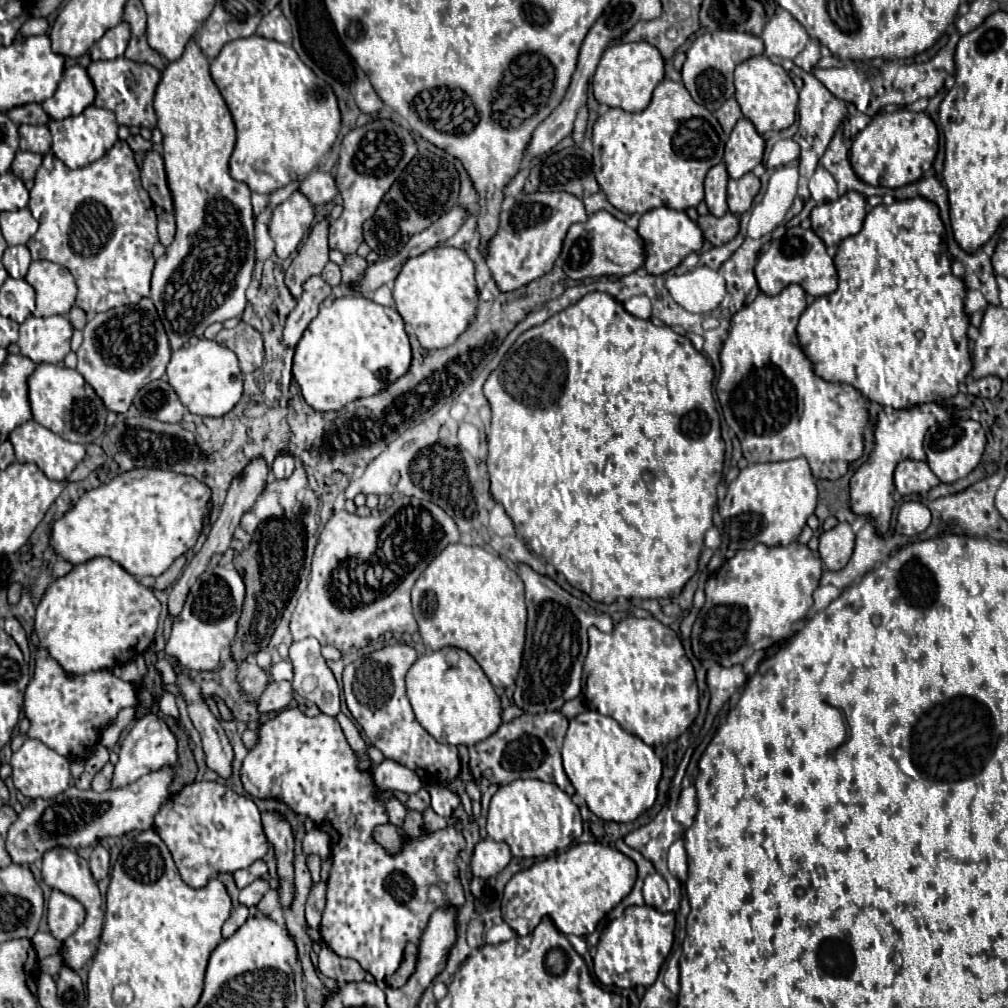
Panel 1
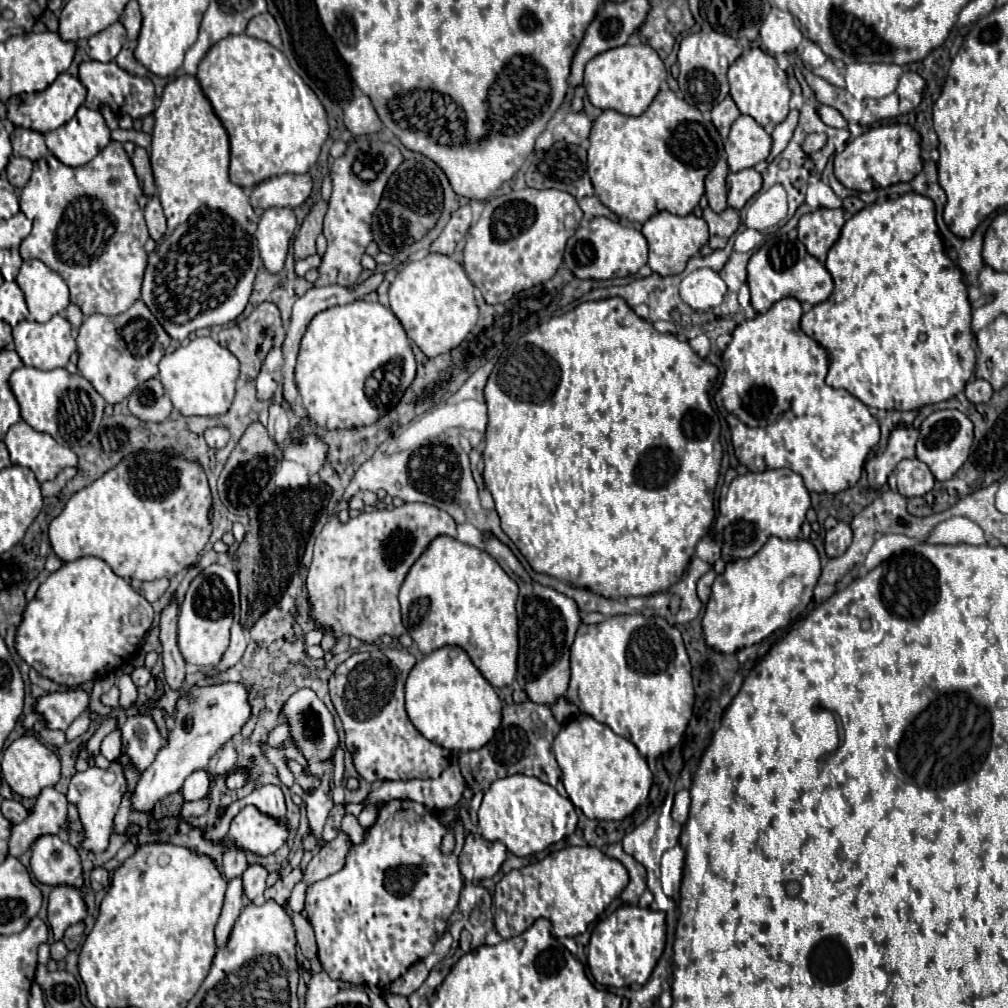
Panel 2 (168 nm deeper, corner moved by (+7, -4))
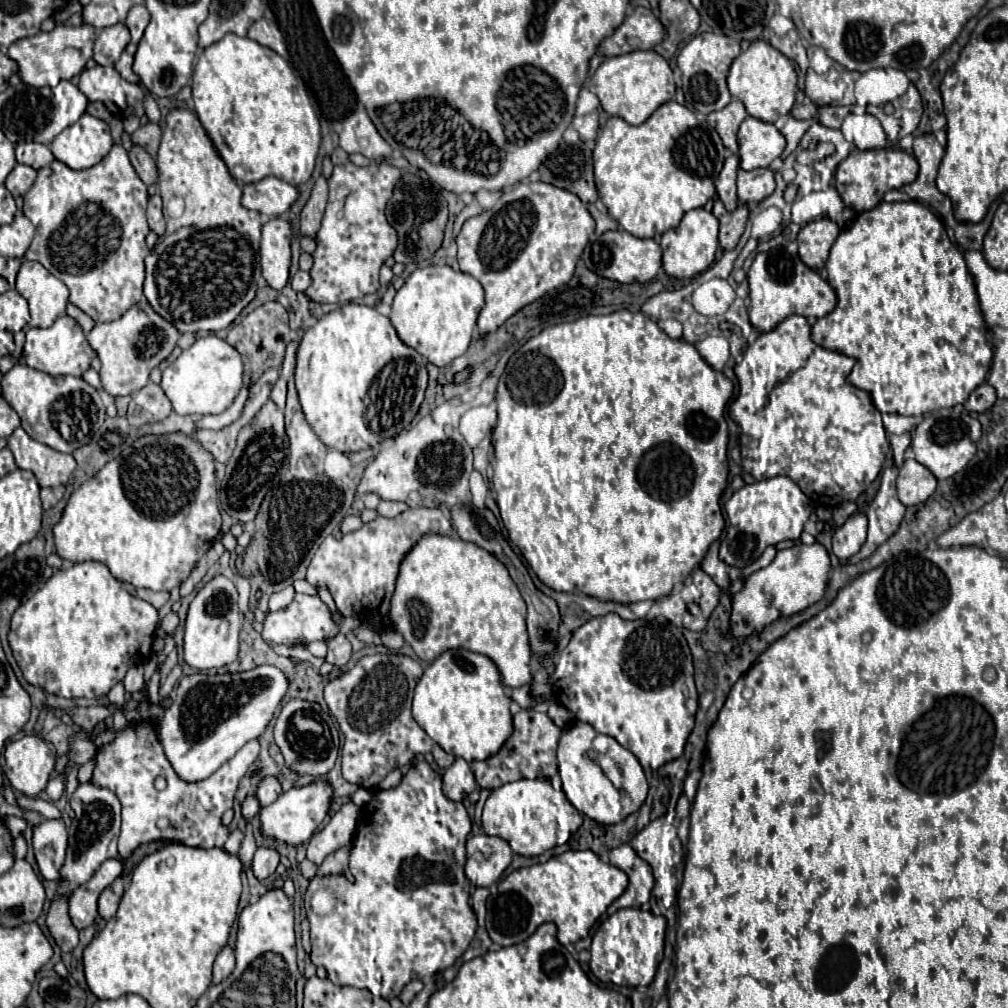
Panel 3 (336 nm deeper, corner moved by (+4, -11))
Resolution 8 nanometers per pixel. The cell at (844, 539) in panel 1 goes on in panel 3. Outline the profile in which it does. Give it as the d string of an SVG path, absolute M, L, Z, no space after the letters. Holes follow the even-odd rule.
M861 512L861 514L847 518L847 522L841 528L835 530L835 534L833 534L833 554L839 560L847 560L855 552L859 552L865 538L867 538L867 518Z

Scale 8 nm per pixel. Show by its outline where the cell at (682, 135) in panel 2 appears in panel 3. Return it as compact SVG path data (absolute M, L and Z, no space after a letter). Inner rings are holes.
M671 100L661 104L647 122L639 126L627 124L623 118L609 118L603 126L595 150L595 184L599 198L607 206L609 214L633 236L655 238L665 230L675 228L685 212L703 208L707 200L715 194L713 180L719 176L725 162L725 146L719 134L707 124L705 118L691 112L687 106Z

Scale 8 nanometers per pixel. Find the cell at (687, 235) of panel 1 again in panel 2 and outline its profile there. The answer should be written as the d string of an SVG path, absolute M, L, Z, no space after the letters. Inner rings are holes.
M660 211L642 225L642 233L648 239L648 247L650 247L648 267L658 275L682 273L686 269L688 259L696 255L702 245L708 243L708 225L702 217L696 217L694 213L680 217L668 211Z

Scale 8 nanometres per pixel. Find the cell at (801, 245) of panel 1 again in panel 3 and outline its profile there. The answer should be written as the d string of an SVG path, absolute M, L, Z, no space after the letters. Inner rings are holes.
M785 248L757 254L751 270L747 272L747 278L749 278L749 288L751 288L749 320L757 330L769 332L771 328L775 328L775 324L779 324L779 320L791 314L801 314L805 318L807 316L823 318L837 304L837 294L829 286L829 282L823 280L817 270L805 266L799 254L791 254Z

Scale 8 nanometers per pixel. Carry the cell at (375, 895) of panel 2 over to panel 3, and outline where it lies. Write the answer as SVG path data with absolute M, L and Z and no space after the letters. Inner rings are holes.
M418 761L416 765L409 769L409 772L403 776L401 784L395 788L395 790L379 790L373 800L369 804L365 804L363 808L363 814L361 814L361 820L359 820L359 828L355 832L355 840L353 840L353 848L351 848L351 874L353 874L353 882L349 882L347 878L343 876L335 876L335 878L313 878L303 900L305 900L305 908L307 908L307 918L311 922L311 944L313 944L313 950L311 950L311 962L315 966L323 966L327 970L327 978L337 984L337 986L353 986L353 988L365 988L369 990L371 994L375 996L381 996L385 1000L391 1000L395 996L399 996L399 992L403 990L403 986L411 980L417 980L417 978L423 978L427 974L435 974L439 970L445 970L449 968L469 946L469 942L473 940L475 936L475 928L477 928L477 920L473 916L473 910L469 906L469 896L467 896L467 890L469 890L469 880L465 878L463 874L463 856L465 856L465 840L471 832L471 818L465 810L463 804L459 802L451 802L443 796L441 792L441 778L431 770L431 766L427 764L427 761ZM319 888L327 888L335 894L335 908L331 914L327 916L319 916L315 912L311 912L309 908L309 900L313 896L313 892L317 892Z

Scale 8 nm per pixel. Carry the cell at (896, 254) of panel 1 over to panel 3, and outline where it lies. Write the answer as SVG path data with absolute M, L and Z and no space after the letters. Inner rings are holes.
M909 200L909 202L881 202L877 208L857 214L855 220L847 228L843 228L839 238L835 240L825 268L827 268L827 274L829 274L827 282L831 284L831 288L837 294L837 306L835 306L833 312L829 312L827 316L819 318L813 324L811 340L817 346L821 346L821 348L835 350L835 352L841 352L841 354L851 356L851 358L857 360L853 370L851 370L851 374L847 376L847 384L853 384L855 388L869 392L875 408L881 414L923 416L925 412L933 412L933 410L939 410L939 408L951 408L955 404L963 404L969 398L969 394L985 380L985 374L987 374L989 364L991 364L993 350L991 350L991 346L985 340L987 328L983 324L983 316L981 316L979 298L977 298L977 292L975 292L973 278L967 272L967 264L963 260L963 252L957 250L951 244L943 224L939 222L939 218L927 206L923 206L917 200Z

